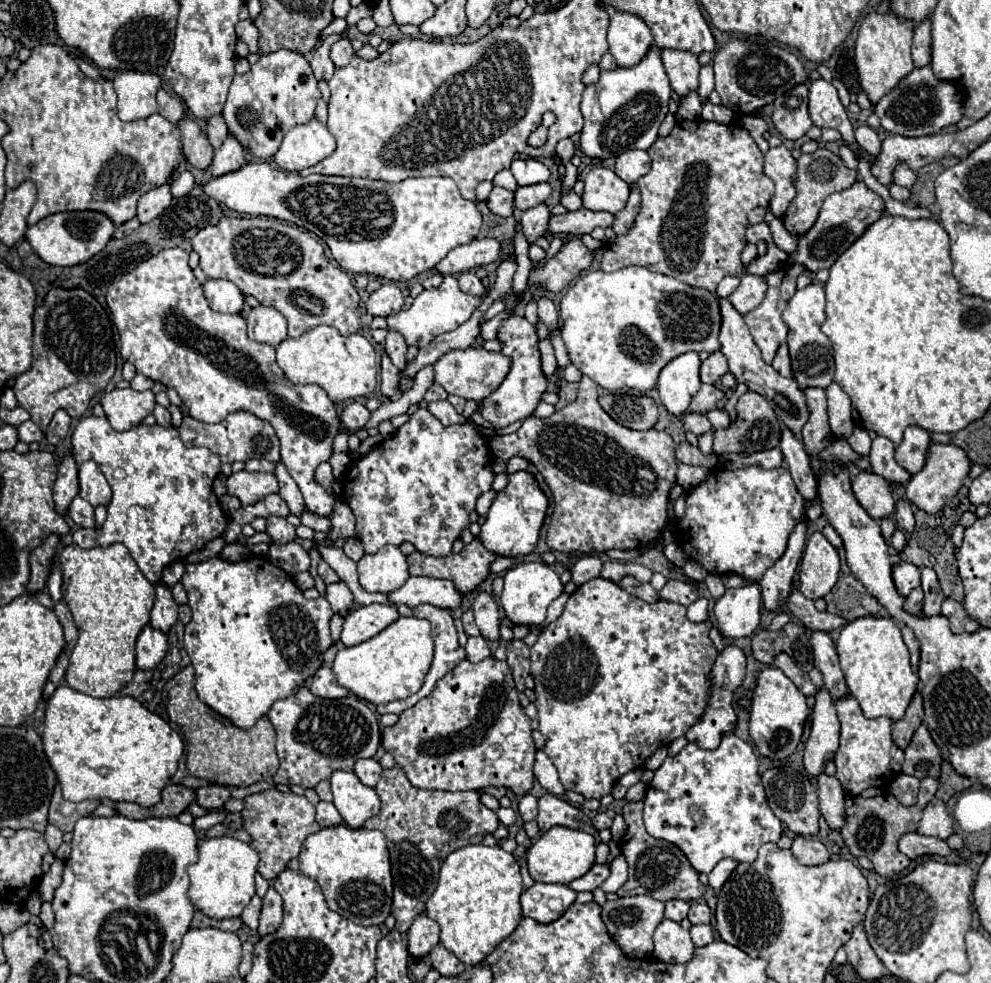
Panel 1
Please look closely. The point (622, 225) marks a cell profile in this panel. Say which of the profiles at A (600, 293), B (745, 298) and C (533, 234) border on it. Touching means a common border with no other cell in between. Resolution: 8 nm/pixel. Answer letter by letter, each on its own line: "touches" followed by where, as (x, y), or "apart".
A: apart
B: apart
C: apart

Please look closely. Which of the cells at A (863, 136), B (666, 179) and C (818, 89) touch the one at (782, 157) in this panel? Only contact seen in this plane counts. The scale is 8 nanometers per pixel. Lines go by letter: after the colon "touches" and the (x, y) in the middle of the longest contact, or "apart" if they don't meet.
A: apart
B: touches (770, 178)
C: apart

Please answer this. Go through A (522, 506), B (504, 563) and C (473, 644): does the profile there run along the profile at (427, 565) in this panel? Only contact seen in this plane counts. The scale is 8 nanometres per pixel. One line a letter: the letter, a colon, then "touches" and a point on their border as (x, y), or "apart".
A: touches (485, 547)
B: touches (491, 564)
C: apart

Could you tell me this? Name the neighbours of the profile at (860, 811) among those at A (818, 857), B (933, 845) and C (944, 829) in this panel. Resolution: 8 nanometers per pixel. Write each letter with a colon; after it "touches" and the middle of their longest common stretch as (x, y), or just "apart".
A: apart
B: touches (899, 848)
C: touches (919, 821)

